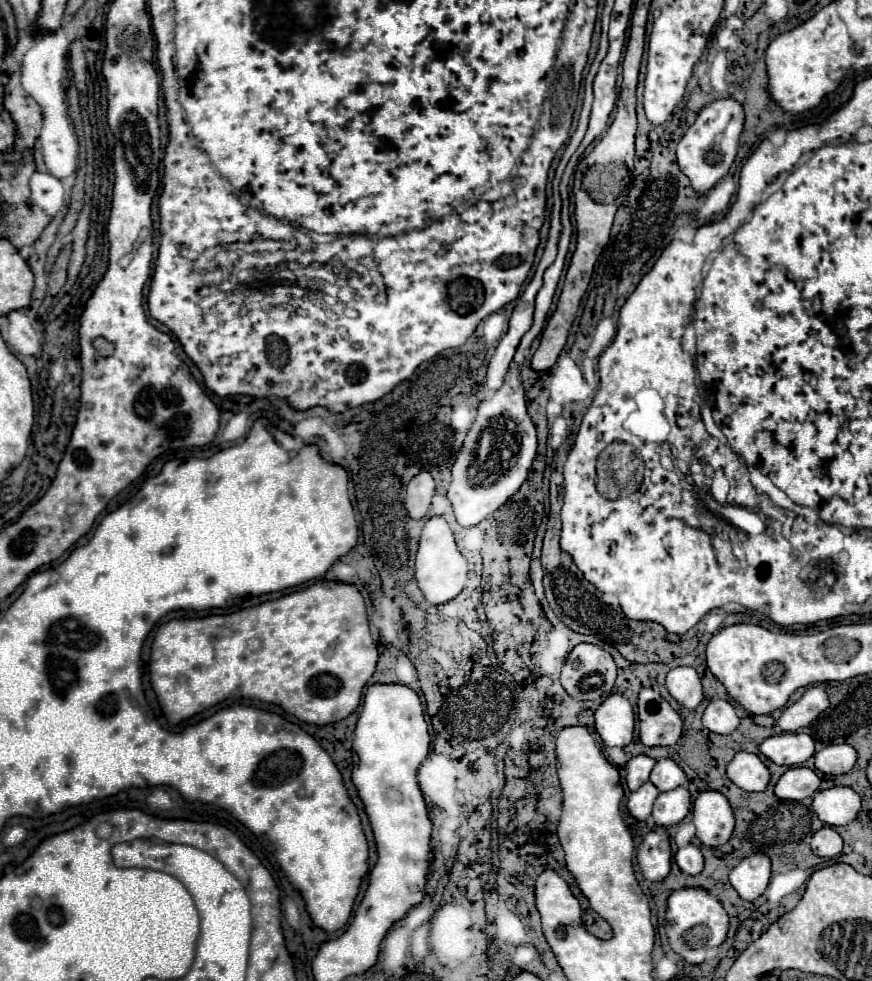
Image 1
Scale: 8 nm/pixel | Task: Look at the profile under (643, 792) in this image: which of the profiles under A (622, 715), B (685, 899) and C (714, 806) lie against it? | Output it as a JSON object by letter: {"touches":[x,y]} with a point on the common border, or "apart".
{"A":"apart","B":"apart","C":"apart"}

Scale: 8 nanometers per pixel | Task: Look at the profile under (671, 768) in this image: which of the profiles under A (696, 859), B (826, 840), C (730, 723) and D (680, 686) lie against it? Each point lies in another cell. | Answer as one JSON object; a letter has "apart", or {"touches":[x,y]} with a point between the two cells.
{"A":"apart","B":"apart","C":"apart","D":"apart"}

